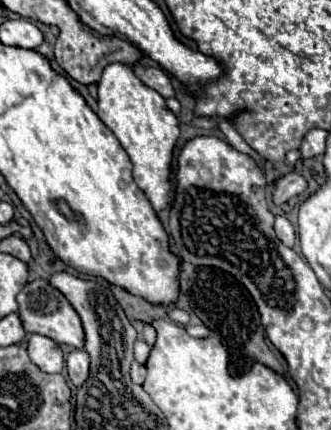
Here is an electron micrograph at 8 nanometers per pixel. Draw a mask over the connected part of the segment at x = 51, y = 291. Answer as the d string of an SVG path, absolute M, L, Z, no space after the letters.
M34 280L26 284L20 294L18 294L18 304L20 304L20 318L24 322L26 332L42 334L52 338L58 344L68 344L78 350L84 348L84 328L78 312L72 308L72 304L60 294L56 288L52 288L46 280Z

